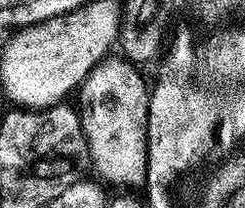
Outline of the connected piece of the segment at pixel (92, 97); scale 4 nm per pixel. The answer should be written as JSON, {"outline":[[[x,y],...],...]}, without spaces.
{"outline":[[[104,59],[91,69],[91,74],[83,80],[82,85],[77,90],[77,107],[80,111],[80,117],[83,120],[83,130],[87,135],[87,149],[91,152],[90,164],[96,169],[101,176],[112,181],[115,185],[139,185],[142,186],[147,179],[147,116],[149,115],[149,81],[142,77],[140,70],[132,65],[126,59],[118,59],[119,61],[111,61],[112,59]]]}

